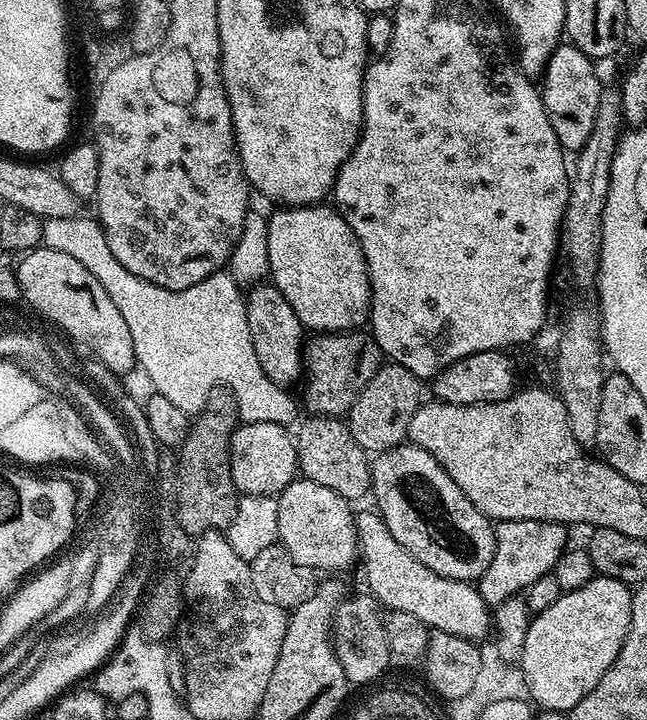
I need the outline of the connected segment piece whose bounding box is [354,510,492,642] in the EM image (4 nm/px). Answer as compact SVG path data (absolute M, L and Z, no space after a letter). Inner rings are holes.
M357 511L354 517L358 560L361 565L364 563L364 576L368 579L369 588L367 591L377 604L394 612L414 614L429 630L475 642L482 641L487 632L489 635L492 612L475 583L442 578L434 574L434 570L422 566L422 562L418 562L418 558L414 558L406 546L398 546L398 542L394 542L394 534L386 530L379 512Z

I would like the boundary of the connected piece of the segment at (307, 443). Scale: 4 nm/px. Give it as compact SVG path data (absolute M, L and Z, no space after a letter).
M312 414L307 418L309 420L301 426L300 433L296 432L294 436L298 468L303 479L318 482L318 486L334 490L334 494L349 502L367 497L372 486L370 456L358 442L354 442L347 423L334 416Z

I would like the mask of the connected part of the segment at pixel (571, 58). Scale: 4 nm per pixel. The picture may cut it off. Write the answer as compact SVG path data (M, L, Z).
M561 42L550 54L548 64L542 73L542 81L538 91L544 100L544 109L550 118L550 126L558 138L565 153L575 154L582 146L586 146L586 138L590 138L590 130L594 130L594 118L598 114L598 102L602 85L596 73L597 65L591 56L586 55L571 42Z

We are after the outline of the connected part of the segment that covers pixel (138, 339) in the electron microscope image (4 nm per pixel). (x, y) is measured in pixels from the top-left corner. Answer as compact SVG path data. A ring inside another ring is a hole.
M84 215L44 220L43 247L62 250L62 254L84 254L90 262L89 268L97 275L126 276L126 292L111 292L110 302L118 306L118 314L126 321L137 356L145 354L155 360L152 366L160 378L155 393L174 402L178 410L196 414L209 403L211 392L219 384L225 384L240 403L238 416L243 423L291 425L296 404L285 389L266 378L262 362L258 362L258 354L254 354L246 296L243 291L240 293L241 285L232 273L218 271L181 292L151 284L138 278L138 274L130 274L130 270L110 254L99 219Z

